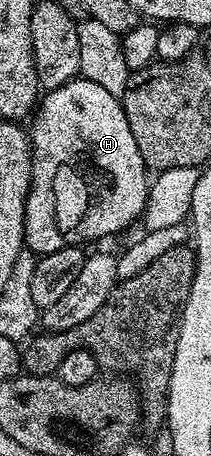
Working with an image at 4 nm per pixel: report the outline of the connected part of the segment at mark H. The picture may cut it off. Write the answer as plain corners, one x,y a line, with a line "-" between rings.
85,78
69,80
64,86
51,88
41,97
36,111
33,113
34,129
29,129
30,137
30,161
32,162
32,174
30,175
30,193
26,199
26,217
24,218
24,244
29,251
43,256
52,254
52,250
61,248
73,248
83,246
90,241
105,241
105,236
114,236
122,232
134,219
136,221
143,215
146,206
146,198
149,194
151,181
148,177
148,169
144,158
140,158
140,146
136,146
136,138
132,134
132,126
128,122
126,112
122,108
122,101
117,96
108,94
104,86
96,86
96,82

